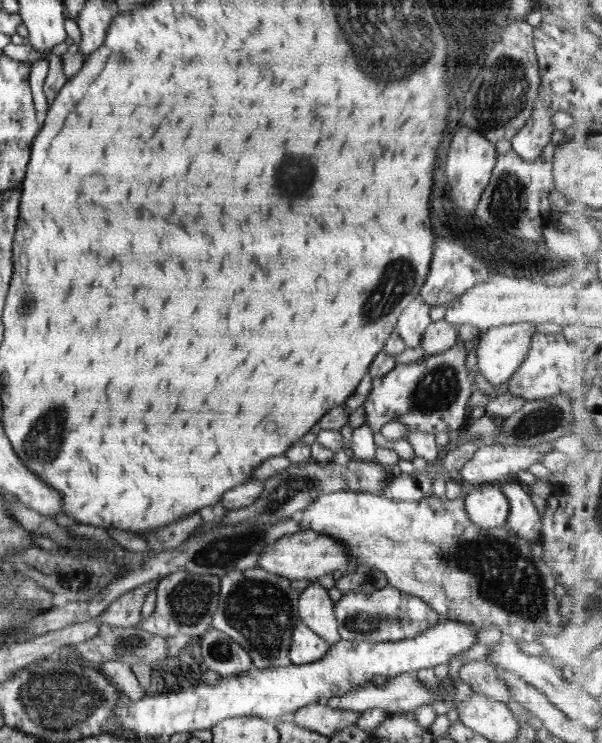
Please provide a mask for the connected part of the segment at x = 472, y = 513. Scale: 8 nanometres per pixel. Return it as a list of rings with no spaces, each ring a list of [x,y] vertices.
[[[497,484],[476,486],[463,501],[470,521],[479,528],[492,529],[507,525],[509,502]]]

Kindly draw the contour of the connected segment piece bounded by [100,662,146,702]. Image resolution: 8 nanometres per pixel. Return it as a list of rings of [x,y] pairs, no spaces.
[[[106,662],[101,665],[100,672],[115,685],[122,696],[128,698],[128,701],[136,702],[146,696],[138,678],[133,674],[131,666],[124,662]]]

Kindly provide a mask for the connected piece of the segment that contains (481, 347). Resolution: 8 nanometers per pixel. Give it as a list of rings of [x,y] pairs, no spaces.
[[[531,321],[502,325],[500,328],[488,329],[486,334],[478,337],[477,366],[488,382],[495,386],[507,382],[516,369],[526,360],[532,335],[542,330],[541,326]]]

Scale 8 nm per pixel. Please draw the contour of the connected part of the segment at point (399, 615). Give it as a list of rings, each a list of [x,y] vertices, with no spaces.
[[[386,586],[381,590],[364,594],[348,592],[335,604],[335,617],[341,640],[358,642],[398,642],[414,637],[434,627],[440,621],[440,615],[424,600]]]

